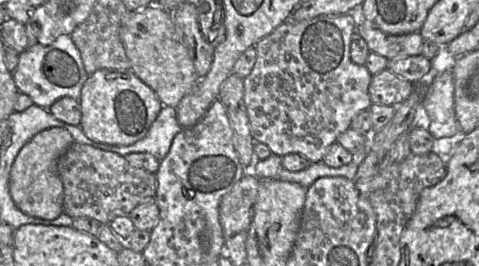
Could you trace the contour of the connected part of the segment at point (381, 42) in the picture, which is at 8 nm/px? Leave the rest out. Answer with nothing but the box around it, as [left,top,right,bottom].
[356,18,424,60]

